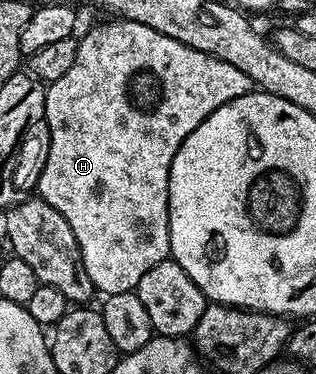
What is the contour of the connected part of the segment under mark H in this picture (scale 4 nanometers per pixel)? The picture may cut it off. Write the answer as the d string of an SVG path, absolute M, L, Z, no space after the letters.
M114 18L110 24L100 24L92 28L84 37L79 37L78 54L74 58L74 66L62 74L46 88L46 106L44 107L44 120L48 124L48 157L44 160L44 169L41 170L39 199L44 200L66 222L70 222L70 230L74 230L74 238L78 238L80 247L80 263L82 271L90 274L90 282L97 293L104 296L113 296L123 292L134 292L138 282L142 282L142 274L146 270L154 270L154 266L161 264L170 256L170 218L168 217L168 183L170 182L170 166L174 162L174 154L186 142L188 135L194 131L205 118L218 106L226 106L239 96L245 96L253 91L254 85L238 66L230 66L230 62L222 62L210 54L202 54L202 50L194 50L174 38L166 38L166 34L158 34L150 26L142 22Z

